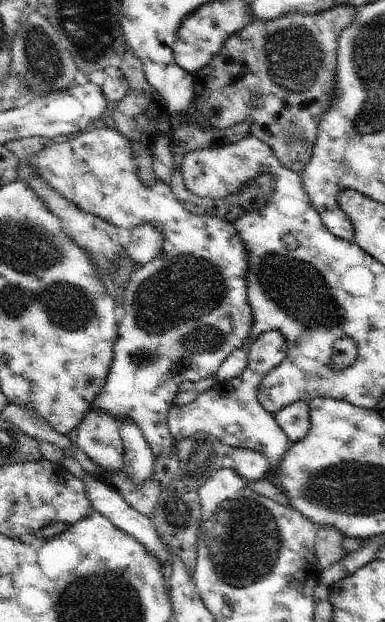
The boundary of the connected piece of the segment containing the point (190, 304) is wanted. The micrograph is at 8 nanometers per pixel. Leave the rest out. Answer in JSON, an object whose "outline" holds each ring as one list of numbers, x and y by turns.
{"outline":[[91,128,86,130,84,133,79,133,77,136,72,136,66,140,66,142,55,143,44,150,40,150,38,154,34,154,30,158,30,166,34,166,32,172,40,174,40,178,44,182,48,182,50,188,54,188,56,192,60,192,64,198,74,202,80,210,86,212,86,214,91,214,96,216,96,218,101,218,104,222,109,222,114,226,134,228,140,226,140,224,146,224,150,222,152,226,156,226,162,236,164,236,164,248,162,249,162,254,159,254,154,260,151,260,146,265,141,265,138,267,136,272,132,274,128,286,125,288,123,294,124,304,121,308,120,313,120,324,119,333,116,346,114,347,113,362,106,378,106,384,104,388,100,390,100,394,96,397,96,400,92,402,91,408,96,408,96,410,104,410,108,412,110,416,114,416,118,422,120,422,120,417,124,420,130,420,130,422,136,422,136,428,142,430,144,438,146,438,146,444,150,446,152,454,154,456,160,456,160,454,172,454,174,449,176,449,175,437,172,436,170,430,168,430,167,414,170,408,174,405,174,396,178,392,178,384,184,382,185,380,190,380,195,383,202,380,202,378,208,378,212,374,217,374,218,367,234,352,242,346,242,343,246,338,250,329,252,328,252,322,254,322,254,314,252,308,248,302,248,250,242,242,237,230,234,228,233,223,226,222,218,217,211,217,208,215,197,215,189,210,176,198,174,192,170,188,169,184,164,184,162,180,155,180,154,184,150,188,144,188,140,176,138,176,138,166,136,166,136,160,132,156,132,142,128,138,124,138,120,132,117,130,112,130,109,128,96,129]]}

